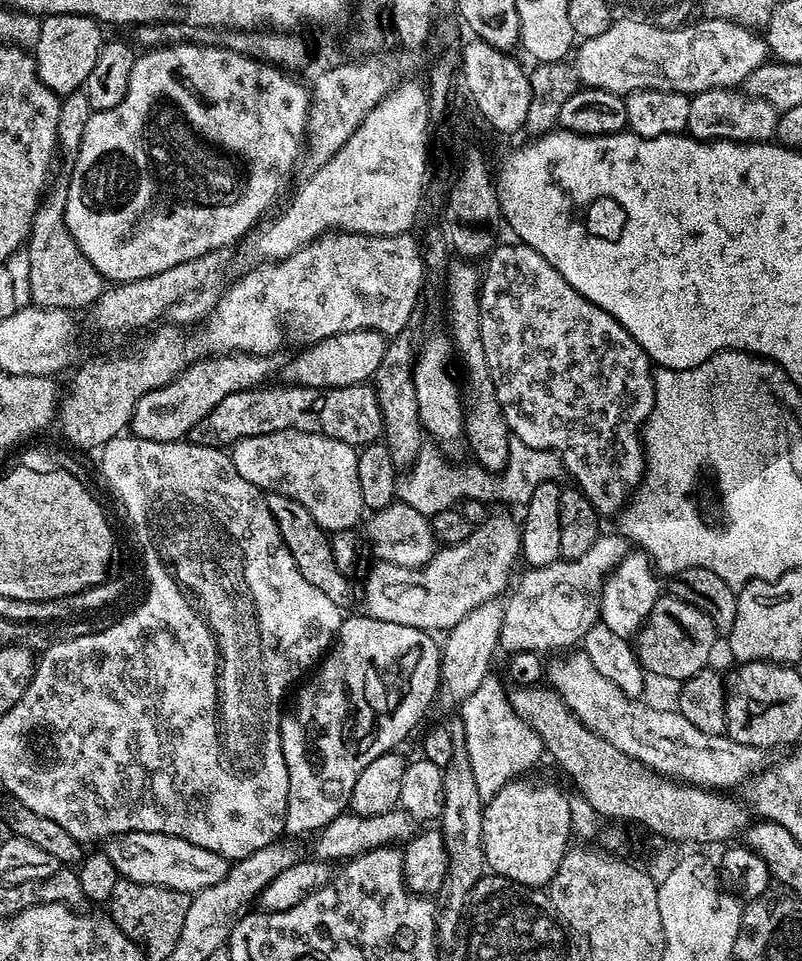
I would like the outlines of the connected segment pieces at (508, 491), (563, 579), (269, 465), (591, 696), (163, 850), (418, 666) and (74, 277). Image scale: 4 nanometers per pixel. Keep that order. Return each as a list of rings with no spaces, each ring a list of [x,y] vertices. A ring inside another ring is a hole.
[[[514,440],[510,444],[510,456],[501,476],[489,473],[474,466],[472,470],[460,470],[444,466],[444,458],[436,448],[424,446],[414,461],[411,470],[403,477],[401,485],[406,487],[406,494],[401,501],[418,510],[429,518],[442,510],[457,505],[467,498],[477,498],[485,502],[504,500],[517,506],[523,506],[530,500],[530,495],[544,481],[556,480],[562,472],[562,463],[555,453],[528,448],[524,443]]]
[[[602,534],[582,554],[580,560],[559,559],[556,563],[545,568],[531,569],[520,580],[516,593],[504,605],[505,618],[502,622],[499,647],[506,650],[505,653],[513,652],[539,652],[547,654],[551,648],[568,648],[579,645],[585,634],[597,624],[600,618],[600,595],[604,589],[604,582],[608,573],[613,572],[622,562],[622,558],[628,555],[630,544],[623,535],[608,536]]]
[[[293,430],[239,440],[231,445],[230,455],[246,482],[277,496],[294,498],[329,533],[355,529],[360,515],[365,515],[358,486],[358,452],[351,444],[318,432]]]
[[[576,650],[568,655],[572,654],[547,665],[547,683],[586,727],[606,738],[622,754],[661,775],[712,790],[732,790],[735,784],[743,785],[765,767],[765,749],[739,744],[726,734],[711,736],[698,730],[679,710],[655,708],[652,704],[643,704],[643,699],[622,694],[614,682],[594,670],[594,662],[590,662],[586,653]]]
[[[123,832],[121,836],[111,837],[102,851],[114,862],[123,879],[189,894],[206,890],[206,886],[214,886],[214,882],[222,882],[230,867],[230,861],[222,854],[214,854],[214,850],[194,846],[194,842],[186,842],[184,836],[157,832]]]
[[[363,614],[345,615],[341,619],[340,630],[332,647],[319,661],[315,671],[299,685],[296,712],[289,716],[288,713],[281,715],[280,718],[282,754],[286,758],[290,782],[286,798],[285,833],[296,838],[300,838],[303,832],[316,834],[334,818],[345,815],[354,782],[358,782],[358,774],[362,774],[362,770],[366,770],[366,766],[370,766],[370,762],[374,762],[374,758],[383,752],[399,749],[399,744],[419,726],[436,691],[440,692],[442,688],[442,648],[432,640],[435,639],[422,629],[398,626],[398,622],[382,622]]]
[[[53,179],[46,199],[41,203],[36,217],[32,219],[32,232],[26,241],[28,252],[28,292],[32,295],[31,303],[37,308],[76,308],[91,309],[96,299],[106,287],[106,281],[98,270],[82,254],[78,242],[70,234],[66,226],[64,211],[66,210],[67,179]]]

